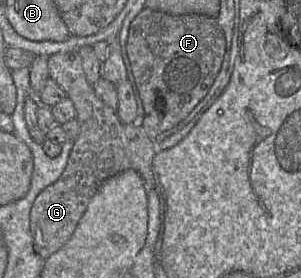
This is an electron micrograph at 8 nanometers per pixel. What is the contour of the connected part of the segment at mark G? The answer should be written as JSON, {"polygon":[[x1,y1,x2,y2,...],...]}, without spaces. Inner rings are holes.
{"polygon":[[78,50,47,57,49,78,66,92,74,103,79,122,79,135,61,176,36,197,29,214,29,226,35,252,46,259,60,249,72,236,88,203,101,183,126,169,131,163,125,152,124,124,116,110,105,105,87,81]]}

